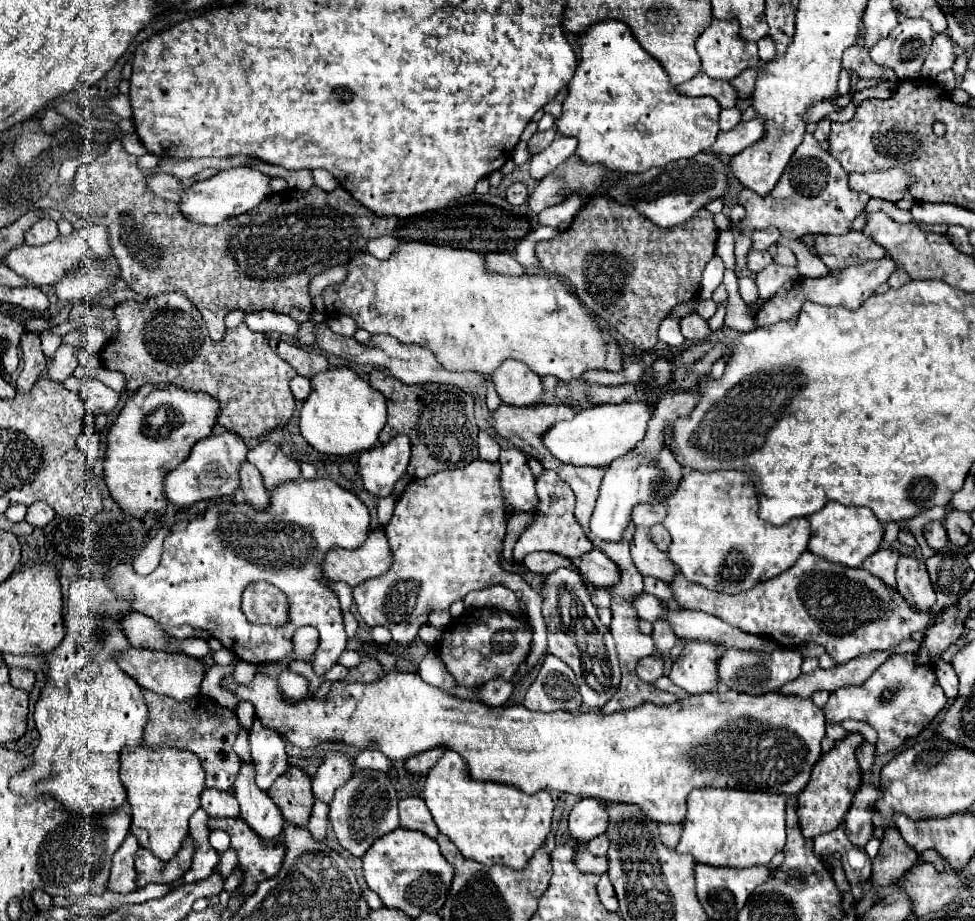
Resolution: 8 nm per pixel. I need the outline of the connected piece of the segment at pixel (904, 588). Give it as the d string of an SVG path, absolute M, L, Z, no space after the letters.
M901 555L897 563L897 591L913 609L933 609L935 591L921 555Z

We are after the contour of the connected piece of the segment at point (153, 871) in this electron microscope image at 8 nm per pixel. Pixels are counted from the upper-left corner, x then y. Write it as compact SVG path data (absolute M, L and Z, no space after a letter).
M187 837L181 851L167 863L159 861L151 851L139 849L135 857L135 869L137 869L137 885L145 887L149 883L173 883L183 877L183 873L191 867L195 847L193 839Z

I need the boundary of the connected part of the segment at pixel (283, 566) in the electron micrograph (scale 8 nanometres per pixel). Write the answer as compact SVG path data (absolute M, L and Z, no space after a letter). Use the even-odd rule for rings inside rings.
M299 479L299 481L291 481L291 483L285 483L285 485L277 487L277 489L271 493L271 505L269 505L267 511L255 511L255 509L253 509L251 505L247 505L247 503L241 503L241 505L231 503L231 501L227 501L227 503L225 503L225 501L221 501L221 503L211 503L209 509L205 511L205 515L199 517L199 519L195 519L195 521L191 521L185 531L173 531L173 533L169 533L169 535L165 537L163 557L161 557L159 567L157 567L153 573L141 577L141 575L137 575L137 573L133 571L133 565L123 565L123 563L121 563L121 565L115 565L113 569L109 569L109 571L105 573L105 577L107 577L109 589L111 589L119 599L129 601L133 611L143 613L143 615L147 615L147 617L151 617L151 619L155 619L155 621L159 621L159 623L163 623L163 625L191 625L191 627L205 629L205 631L211 633L211 637L219 639L219 641L223 643L223 647L227 647L229 651L233 651L239 659L245 659L245 661L255 663L255 665L267 663L267 661L283 661L283 659L291 653L291 649L293 649L293 643L291 643L293 633L295 633L299 627L303 627L303 625L311 625L311 627L315 627L315 629L321 633L321 643L319 643L319 649L315 651L315 659L313 659L311 665L313 665L313 671L315 671L317 675L325 675L325 673L337 663L339 655L345 651L345 647L347 647L347 635L345 635L345 625L343 625L343 613L341 613L341 607L339 607L339 599L337 599L337 595L335 595L329 587L325 587L325 585L321 583L321 579L323 579L323 575L321 575L321 561L323 561L323 555L325 555L329 549L333 549L333 547L343 547L343 549L357 549L357 547L361 547L363 541L367 539L369 529L371 529L369 509L367 509L365 503L361 503L353 493L345 491L343 487L339 487L337 483L333 483L331 479L311 479L311 481ZM255 581L273 583L273 585L277 585L283 593L287 593L287 597L289 597L289 623L287 623L287 625L283 625L283 627L253 625L253 623L249 623L249 621L245 619L245 615L243 615L243 611L241 611L241 593L243 593L243 589L245 589L249 583L255 583Z

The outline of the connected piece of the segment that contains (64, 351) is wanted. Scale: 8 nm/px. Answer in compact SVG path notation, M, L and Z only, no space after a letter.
M61 345L55 353L55 359L51 359L49 367L47 367L47 379L55 381L55 383L63 383L77 367L77 351L67 347L67 345Z

